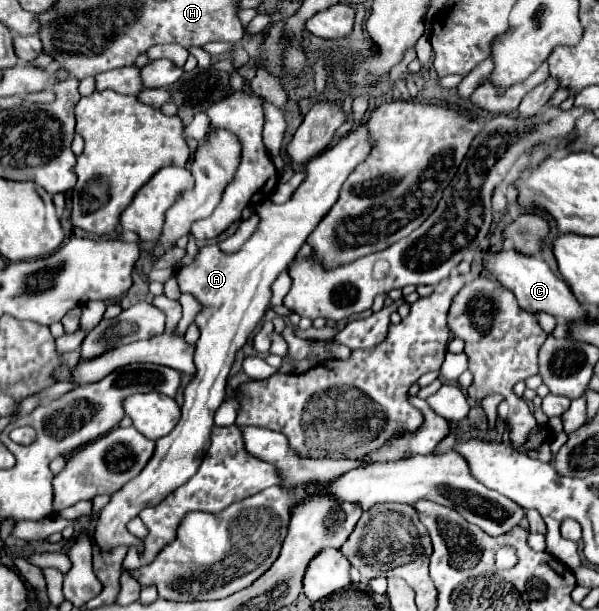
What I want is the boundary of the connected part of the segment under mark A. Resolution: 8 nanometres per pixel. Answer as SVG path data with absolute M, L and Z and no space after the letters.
M364 120L358 128L342 136L334 148L324 150L306 164L306 178L288 202L278 206L266 200L256 206L260 224L238 252L222 252L218 244L202 246L194 262L176 270L180 292L192 294L202 304L202 310L194 318L196 326L200 328L200 338L194 352L196 374L184 388L182 418L176 428L156 442L154 456L146 468L134 480L124 484L122 490L118 490L100 512L94 528L94 544L100 552L108 552L116 546L136 546L140 540L128 534L126 524L136 518L142 508L160 504L170 492L186 484L196 474L204 454L210 448L214 414L226 398L226 380L234 364L234 356L248 342L266 310L270 308L274 280L290 266L308 234L338 200L342 184L350 172L354 172L354 168L368 158L372 148L374 138L368 132L368 120Z

